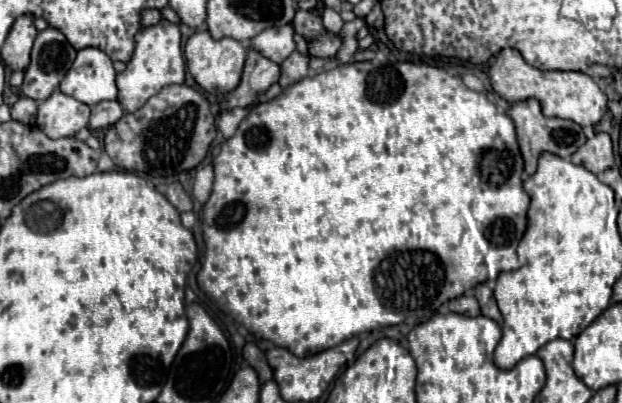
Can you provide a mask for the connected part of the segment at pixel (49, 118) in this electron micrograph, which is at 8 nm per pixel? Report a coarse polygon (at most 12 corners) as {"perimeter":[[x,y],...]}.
{"perimeter":[[54,90],[38,104],[36,124],[48,138],[86,128],[90,108]]}

